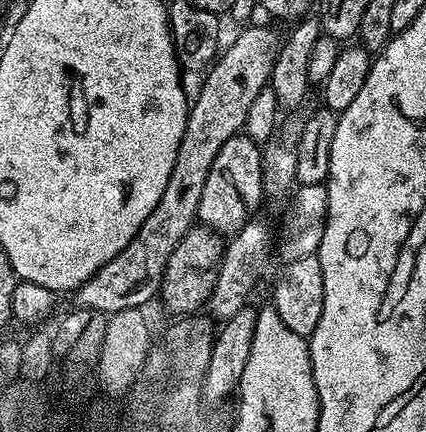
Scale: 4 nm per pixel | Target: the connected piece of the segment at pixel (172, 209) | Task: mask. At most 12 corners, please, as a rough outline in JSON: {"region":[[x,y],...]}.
{"region":[[250,26],[205,71],[160,204],[73,291],[109,316],[159,297],[212,160],[267,89],[276,31]]}

